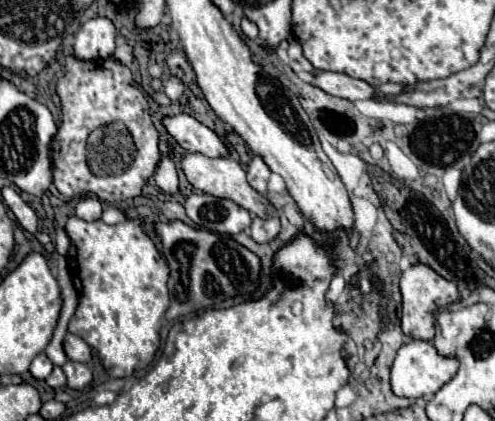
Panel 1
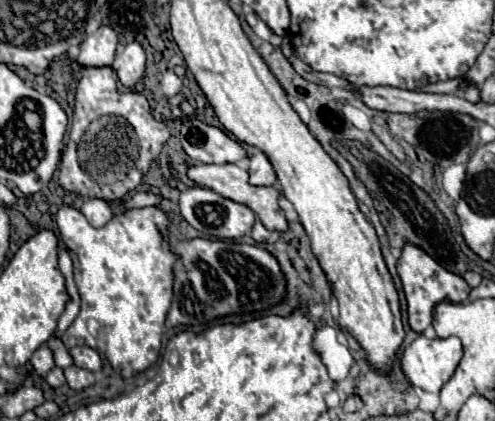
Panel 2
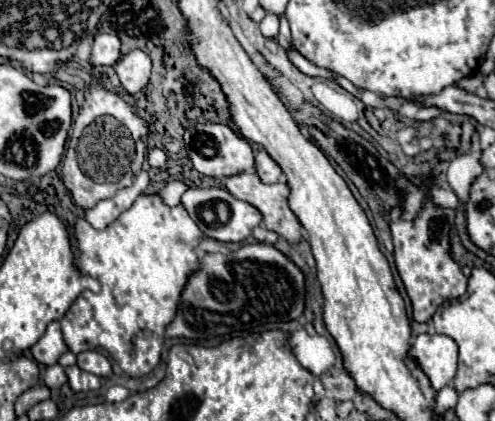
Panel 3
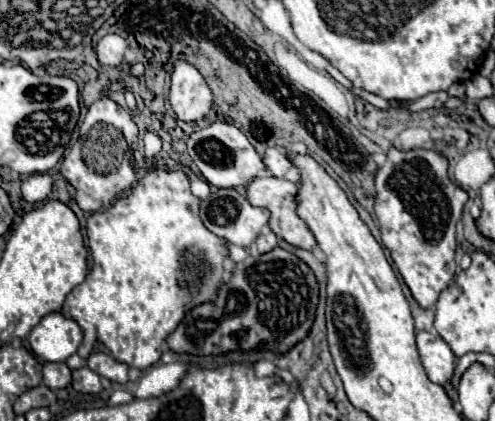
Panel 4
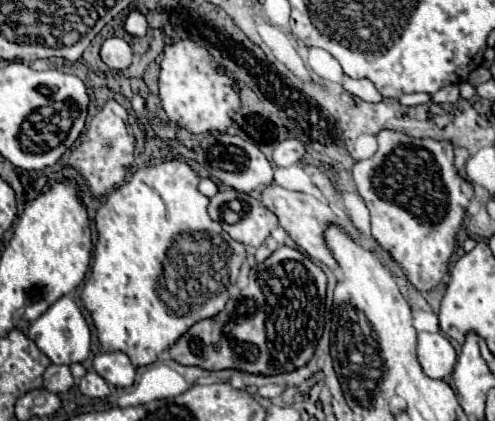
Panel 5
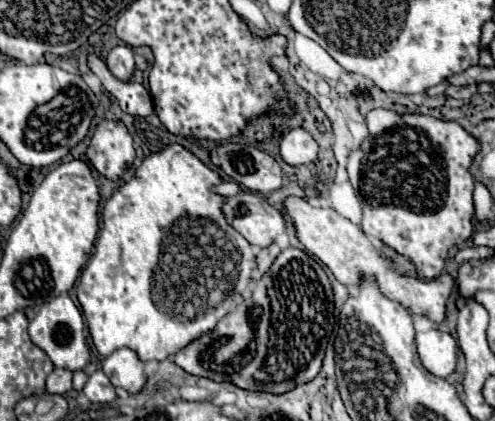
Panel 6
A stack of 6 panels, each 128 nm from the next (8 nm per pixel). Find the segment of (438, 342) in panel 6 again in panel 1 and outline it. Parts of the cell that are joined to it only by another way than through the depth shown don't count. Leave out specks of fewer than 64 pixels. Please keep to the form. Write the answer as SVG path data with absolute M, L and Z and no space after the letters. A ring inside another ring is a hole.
M412 340L410 344L404 344L396 354L396 360L392 366L390 386L392 386L396 396L424 398L424 396L436 394L446 382L450 382L456 376L456 372L458 372L458 360L440 356L430 342Z

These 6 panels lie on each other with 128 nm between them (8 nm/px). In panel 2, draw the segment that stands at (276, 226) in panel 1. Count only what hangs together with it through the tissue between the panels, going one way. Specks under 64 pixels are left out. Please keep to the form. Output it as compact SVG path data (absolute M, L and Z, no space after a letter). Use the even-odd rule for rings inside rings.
M256 220L250 236L252 236L258 244L274 244L274 242L280 238L280 232L276 232L276 230L266 230L264 224L262 224L260 220Z

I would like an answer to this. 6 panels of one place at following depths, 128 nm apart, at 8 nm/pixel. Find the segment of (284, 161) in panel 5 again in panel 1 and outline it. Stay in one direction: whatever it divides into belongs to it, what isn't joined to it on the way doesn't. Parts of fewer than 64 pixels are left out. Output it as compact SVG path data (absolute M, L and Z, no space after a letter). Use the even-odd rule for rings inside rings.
M254 156L252 162L248 164L248 184L254 190L258 190L260 194L266 194L268 178L270 178L270 168L266 166L266 162L260 156Z

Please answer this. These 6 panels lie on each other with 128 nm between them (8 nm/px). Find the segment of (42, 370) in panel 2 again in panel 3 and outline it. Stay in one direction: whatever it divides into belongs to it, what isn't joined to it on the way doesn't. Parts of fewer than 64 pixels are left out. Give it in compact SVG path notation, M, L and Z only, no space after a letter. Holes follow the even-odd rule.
M52 322L46 330L46 334L32 346L32 356L38 364L44 366L52 366L58 362L60 354L64 354L68 350L68 346L62 340L62 330L60 330L60 322Z

